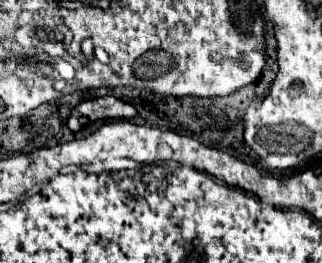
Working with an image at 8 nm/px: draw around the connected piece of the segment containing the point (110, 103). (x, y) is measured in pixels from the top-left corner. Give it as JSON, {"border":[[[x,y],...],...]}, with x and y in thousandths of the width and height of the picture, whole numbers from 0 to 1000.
{"border":[[[329,361],[329,369],[261,384],[242,407],[230,407],[211,452],[211,483],[224,498],[248,498],[248,468],[242,468],[248,445],[273,445],[280,460],[329,460],[329,452],[416,452],[422,437],[429,422],[416,414],[416,399],[385,392],[348,361]]]}

